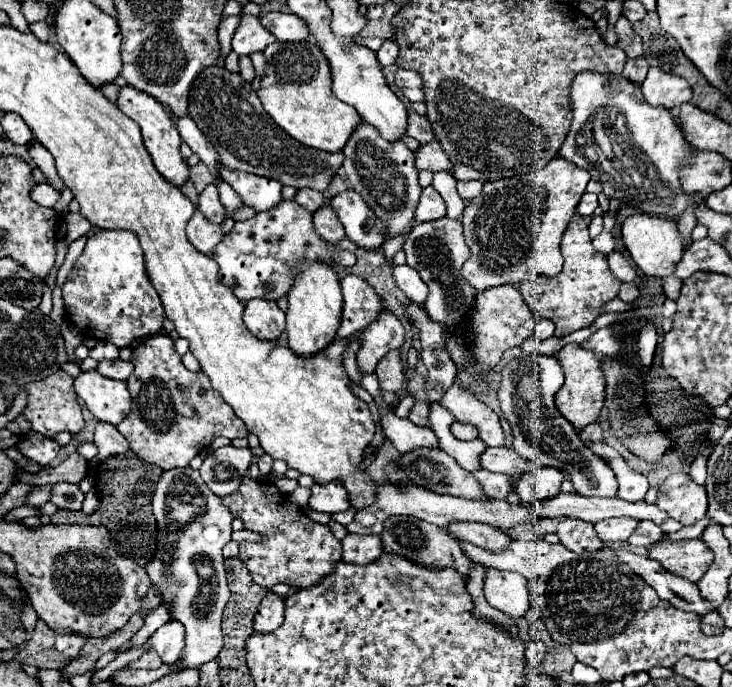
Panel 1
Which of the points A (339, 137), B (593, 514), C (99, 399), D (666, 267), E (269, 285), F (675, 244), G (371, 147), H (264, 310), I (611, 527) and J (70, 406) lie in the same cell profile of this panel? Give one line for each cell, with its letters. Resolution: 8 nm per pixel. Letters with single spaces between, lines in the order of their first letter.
A
B
C
D F
E
G
H
I
J

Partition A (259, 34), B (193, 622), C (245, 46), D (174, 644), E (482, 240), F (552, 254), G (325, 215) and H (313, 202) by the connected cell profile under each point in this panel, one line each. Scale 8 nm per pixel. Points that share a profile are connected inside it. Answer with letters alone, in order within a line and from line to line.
A C
B
D
E F
G
H

